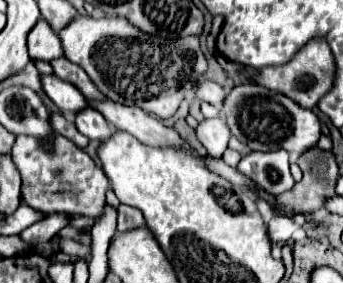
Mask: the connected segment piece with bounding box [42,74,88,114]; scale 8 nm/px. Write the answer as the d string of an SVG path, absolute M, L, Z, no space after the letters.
M52 74L52 76L42 76L42 84L44 84L44 92L60 108L60 112L78 114L80 110L88 108L84 94L76 86L72 86L70 82L64 82Z

